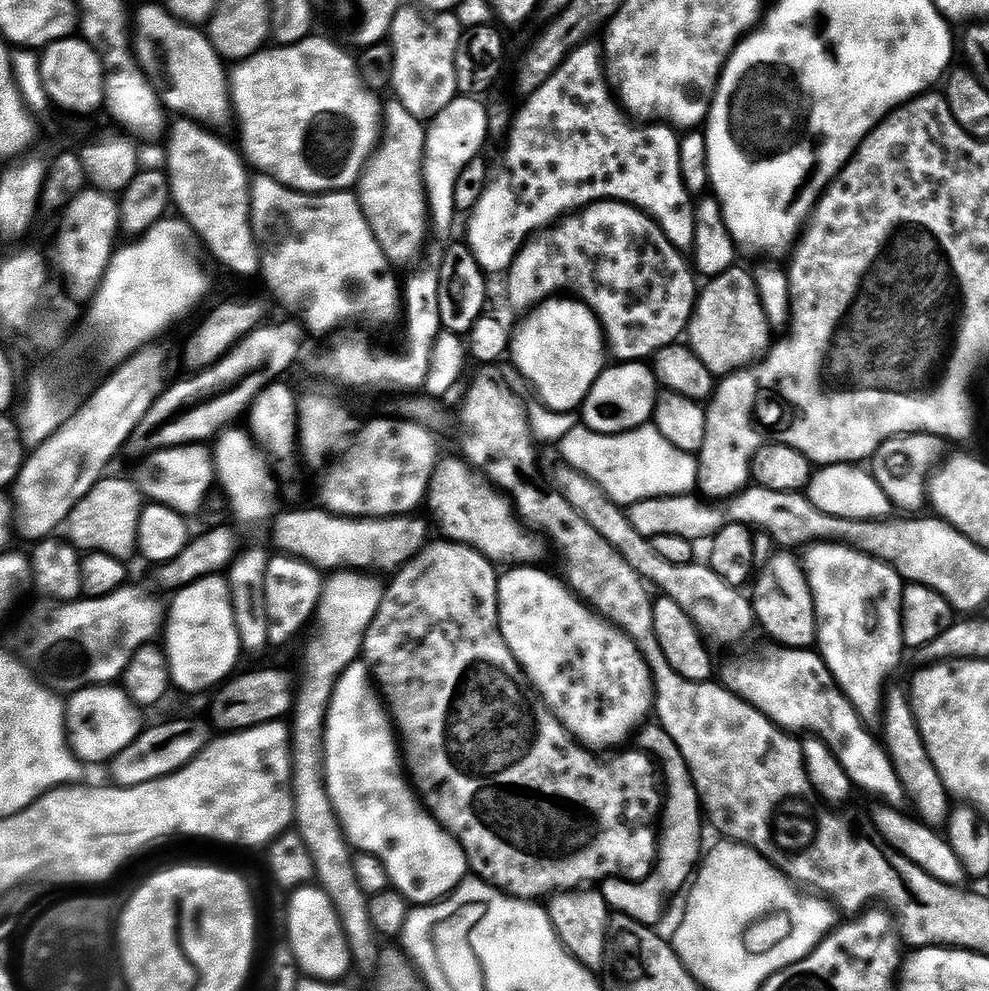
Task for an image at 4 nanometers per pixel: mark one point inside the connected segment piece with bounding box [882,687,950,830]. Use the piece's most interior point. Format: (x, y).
(906, 748)

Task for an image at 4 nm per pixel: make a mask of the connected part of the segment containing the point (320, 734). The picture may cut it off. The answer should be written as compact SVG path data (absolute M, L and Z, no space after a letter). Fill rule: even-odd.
M336 570L325 579L320 606L314 617L315 623L320 623L320 629L308 648L308 674L296 693L296 707L290 720L294 824L302 842L306 842L306 850L310 850L310 858L314 858L315 883L330 898L342 922L353 965L370 974L377 971L382 944L370 922L368 896L362 886L358 886L358 878L354 874L354 849L348 843L344 826L328 793L324 777L324 727L328 724L328 707L337 679L351 664L361 659L364 635L370 622L374 622L374 614L378 614L378 606L384 597L385 585L375 579L379 580L375 575L360 570Z

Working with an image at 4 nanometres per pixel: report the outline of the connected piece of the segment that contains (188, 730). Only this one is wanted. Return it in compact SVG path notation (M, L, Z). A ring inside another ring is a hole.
M172 720L169 724L156 724L153 728L145 727L137 740L130 742L126 750L122 750L111 760L111 783L122 788L133 788L142 786L142 782L154 782L171 772L177 772L208 745L209 725L205 724L200 720Z

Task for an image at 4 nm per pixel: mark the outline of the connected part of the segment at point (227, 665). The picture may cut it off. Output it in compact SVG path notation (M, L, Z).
M220 574L207 576L195 580L193 584L184 585L174 596L176 597L173 598L172 604L170 600L167 605L166 623L162 629L162 647L168 657L168 669L173 685L184 692L204 692L212 687L215 689L237 671L236 663L239 662L240 656L242 657L238 626L234 622L232 609L232 591L228 589L227 579Z

